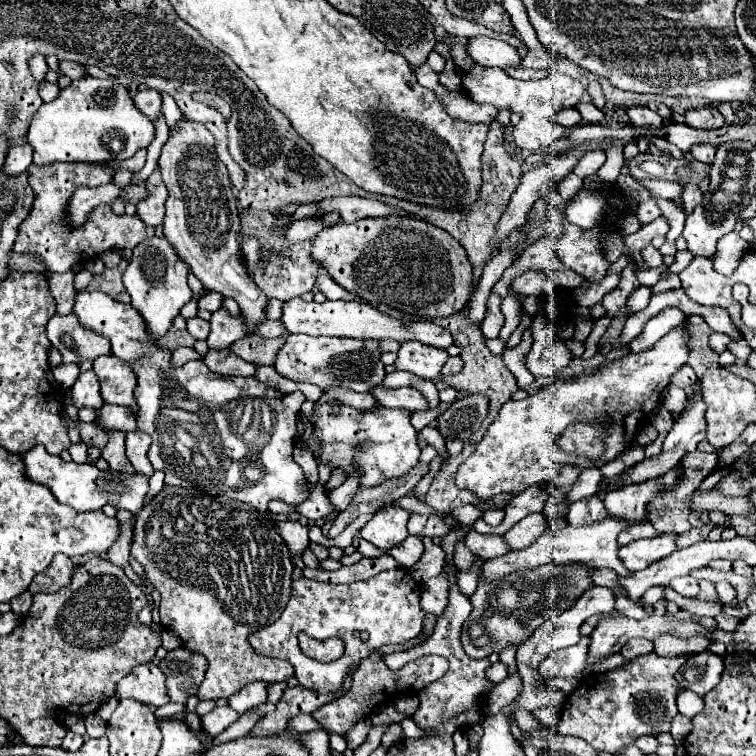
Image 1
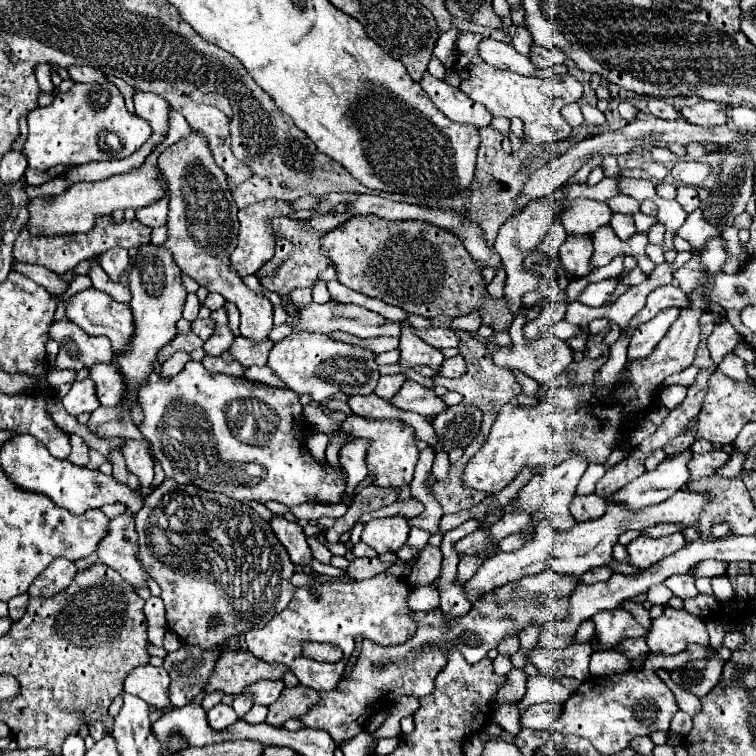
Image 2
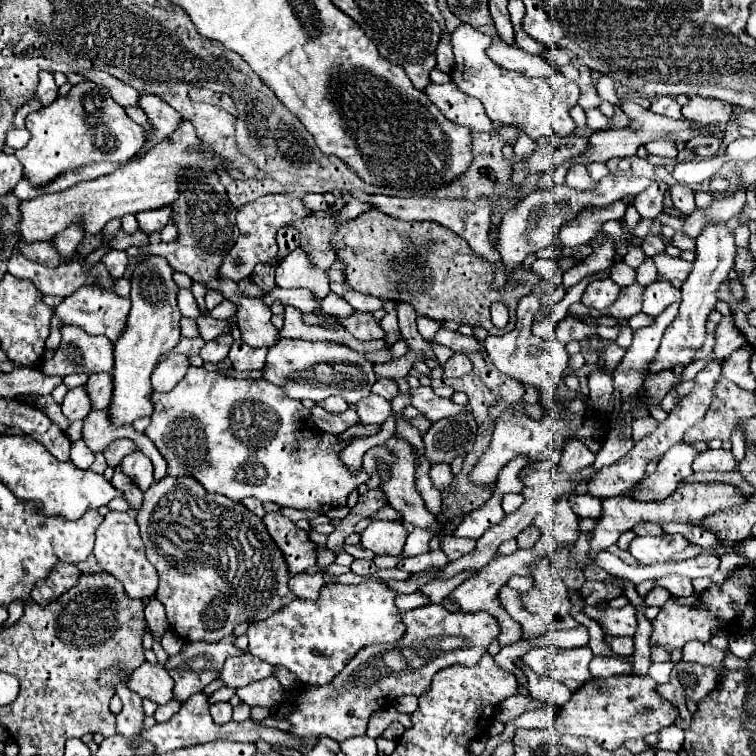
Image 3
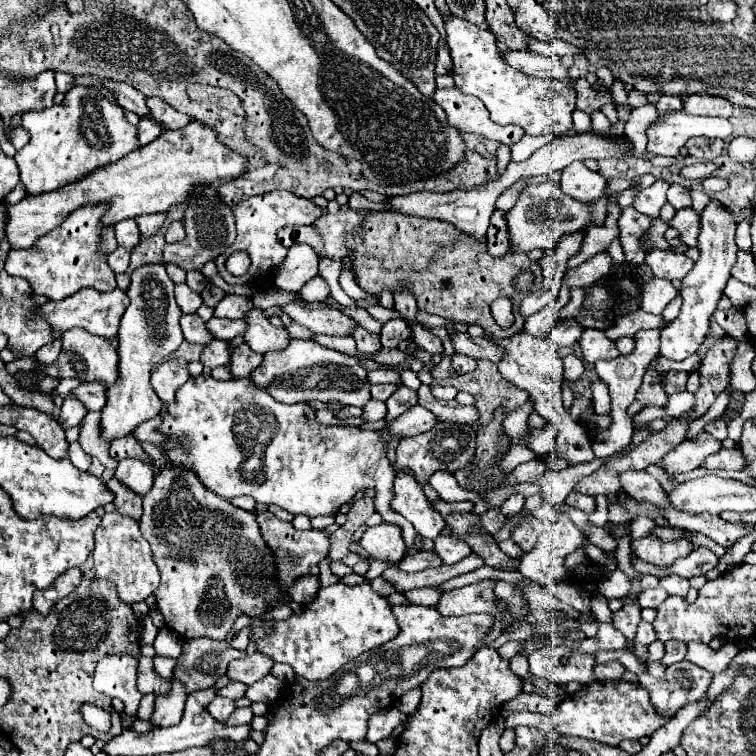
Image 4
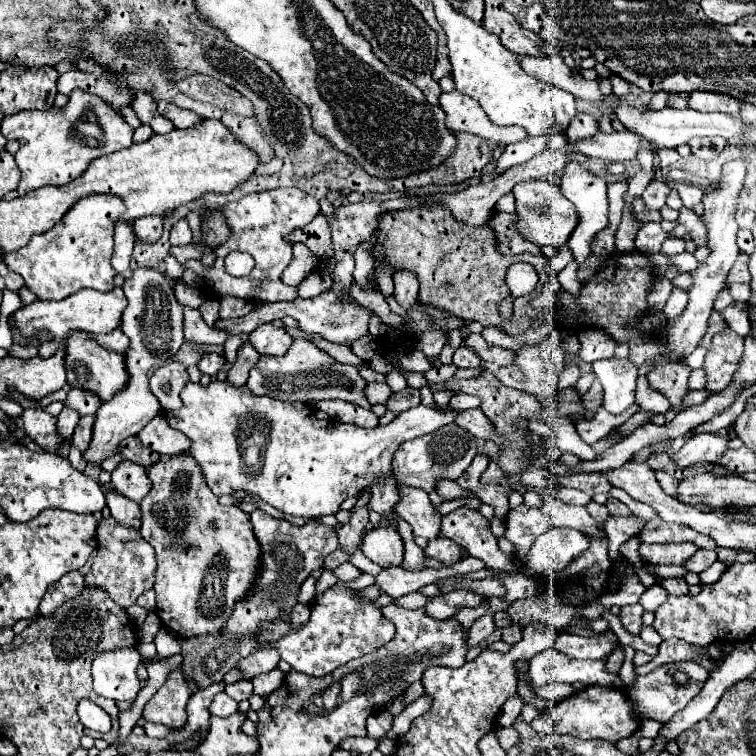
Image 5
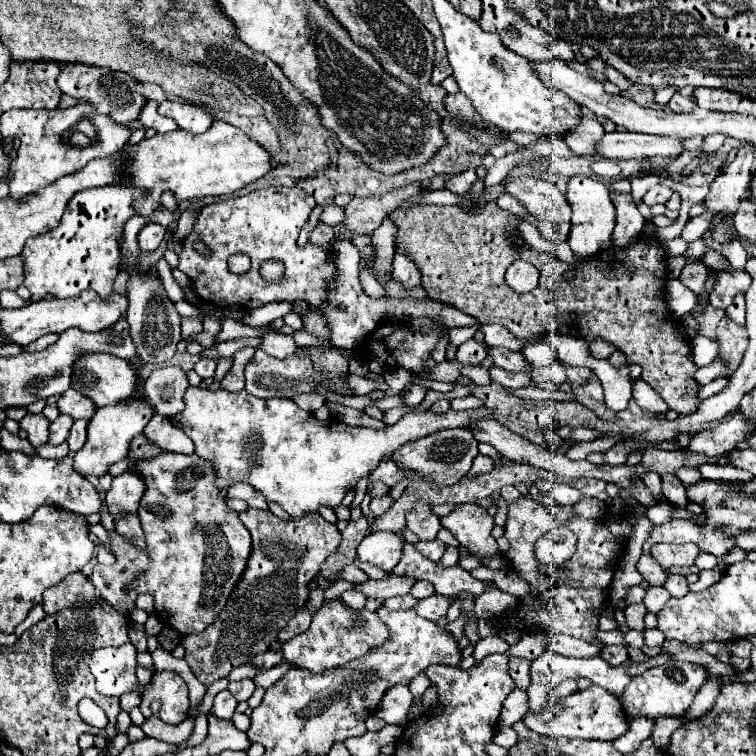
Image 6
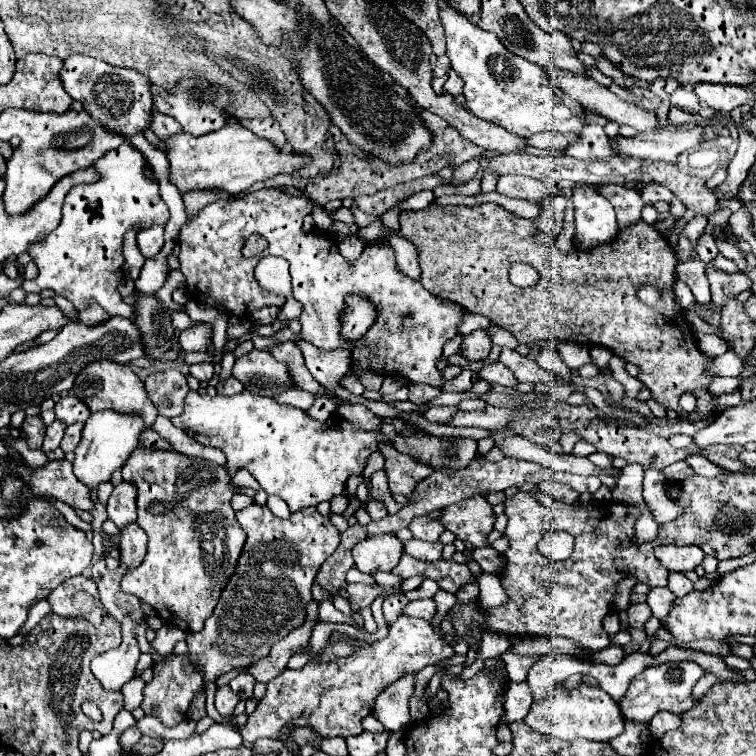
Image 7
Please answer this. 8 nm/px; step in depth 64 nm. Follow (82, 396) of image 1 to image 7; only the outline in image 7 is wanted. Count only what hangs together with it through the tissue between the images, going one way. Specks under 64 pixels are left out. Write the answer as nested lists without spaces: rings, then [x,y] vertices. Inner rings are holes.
[[[54,420],[48,428],[46,428],[46,436],[44,436],[44,444],[42,444],[42,450],[44,452],[50,452],[50,450],[56,450],[60,446],[60,440],[62,440],[62,434],[64,434],[64,424],[60,424],[58,420]]]

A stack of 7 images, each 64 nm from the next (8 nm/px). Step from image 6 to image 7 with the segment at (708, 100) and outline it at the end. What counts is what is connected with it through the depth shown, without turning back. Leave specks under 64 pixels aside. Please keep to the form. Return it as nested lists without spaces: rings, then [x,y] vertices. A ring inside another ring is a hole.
[[[698,82],[694,92],[700,98],[702,106],[708,106],[722,113],[734,112],[746,101],[752,101],[752,92],[744,86],[734,84],[712,84],[712,82]]]

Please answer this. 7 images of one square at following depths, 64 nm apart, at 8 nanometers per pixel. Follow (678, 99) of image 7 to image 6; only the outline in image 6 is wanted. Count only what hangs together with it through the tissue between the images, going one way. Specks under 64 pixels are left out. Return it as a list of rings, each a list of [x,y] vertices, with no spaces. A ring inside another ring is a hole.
[[[678,92],[672,96],[672,100],[668,102],[668,106],[674,110],[674,112],[682,112],[682,114],[688,114],[688,112],[692,112],[694,108],[696,108],[696,102],[692,100],[692,98],[684,98],[684,96],[680,96]]]

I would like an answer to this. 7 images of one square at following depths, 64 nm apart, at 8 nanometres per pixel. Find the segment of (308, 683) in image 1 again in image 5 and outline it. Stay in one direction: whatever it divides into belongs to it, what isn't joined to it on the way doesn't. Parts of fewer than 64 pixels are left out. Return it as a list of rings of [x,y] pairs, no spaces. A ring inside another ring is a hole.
[[[330,588],[318,602],[312,604],[308,624],[300,630],[290,630],[284,638],[270,646],[276,648],[282,660],[286,660],[294,670],[310,676],[324,676],[338,666],[376,650],[392,638],[394,624],[382,616],[380,608],[372,606],[372,600],[358,602],[354,598],[354,590]]]

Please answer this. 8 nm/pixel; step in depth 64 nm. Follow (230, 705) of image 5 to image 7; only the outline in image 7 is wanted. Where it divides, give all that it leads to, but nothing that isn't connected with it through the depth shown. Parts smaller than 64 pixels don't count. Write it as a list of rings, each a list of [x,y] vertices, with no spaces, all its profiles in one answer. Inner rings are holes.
[[[228,684],[216,690],[216,710],[218,710],[222,716],[232,716],[234,706],[236,706],[238,702],[240,702],[240,696],[236,696]]]

